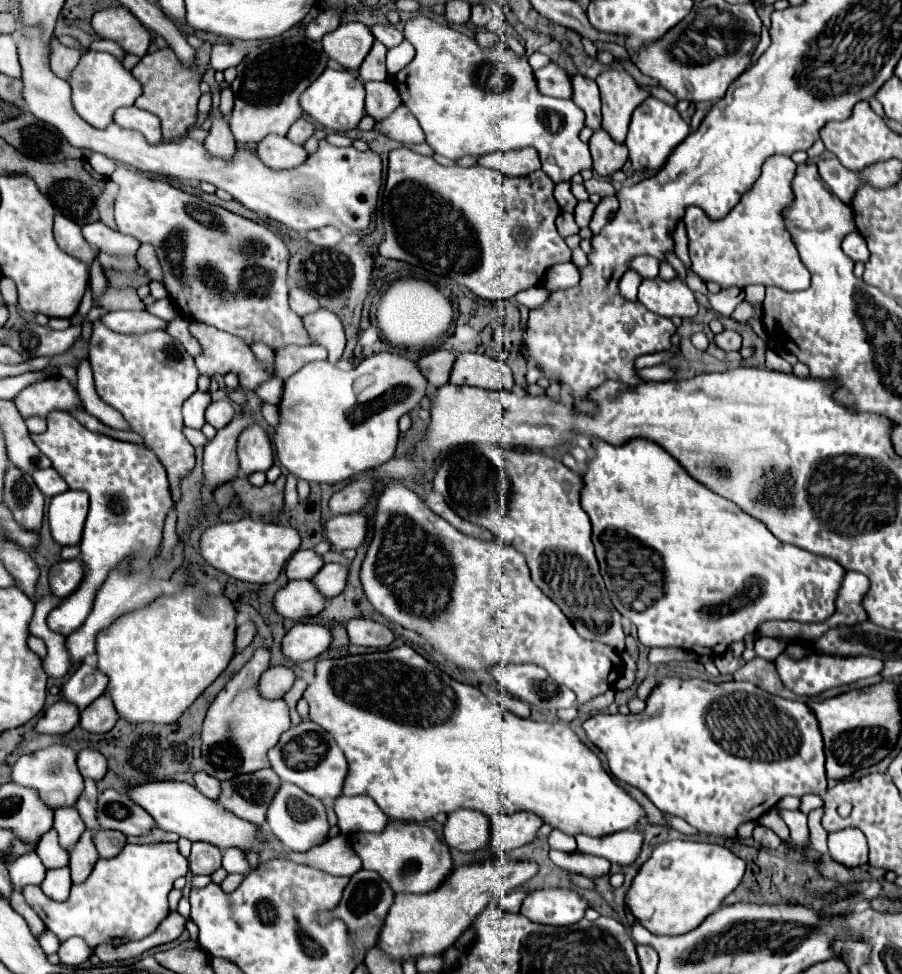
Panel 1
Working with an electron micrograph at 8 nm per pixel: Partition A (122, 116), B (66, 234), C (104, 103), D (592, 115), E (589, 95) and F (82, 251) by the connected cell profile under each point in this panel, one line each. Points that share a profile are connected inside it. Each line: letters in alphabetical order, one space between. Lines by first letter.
A
B F
C
D E

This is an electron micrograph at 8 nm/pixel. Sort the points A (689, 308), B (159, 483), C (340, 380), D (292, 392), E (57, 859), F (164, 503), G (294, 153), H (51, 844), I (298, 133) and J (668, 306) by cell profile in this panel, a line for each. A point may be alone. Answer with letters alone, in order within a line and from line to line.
A J
B F
C D
E H
G
I

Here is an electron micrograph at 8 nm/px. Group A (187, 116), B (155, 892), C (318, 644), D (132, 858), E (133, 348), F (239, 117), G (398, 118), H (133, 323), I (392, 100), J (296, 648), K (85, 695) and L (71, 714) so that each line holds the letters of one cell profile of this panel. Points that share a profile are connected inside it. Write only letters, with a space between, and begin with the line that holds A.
A
B D
C J
E
F
G
H
I
K
L

